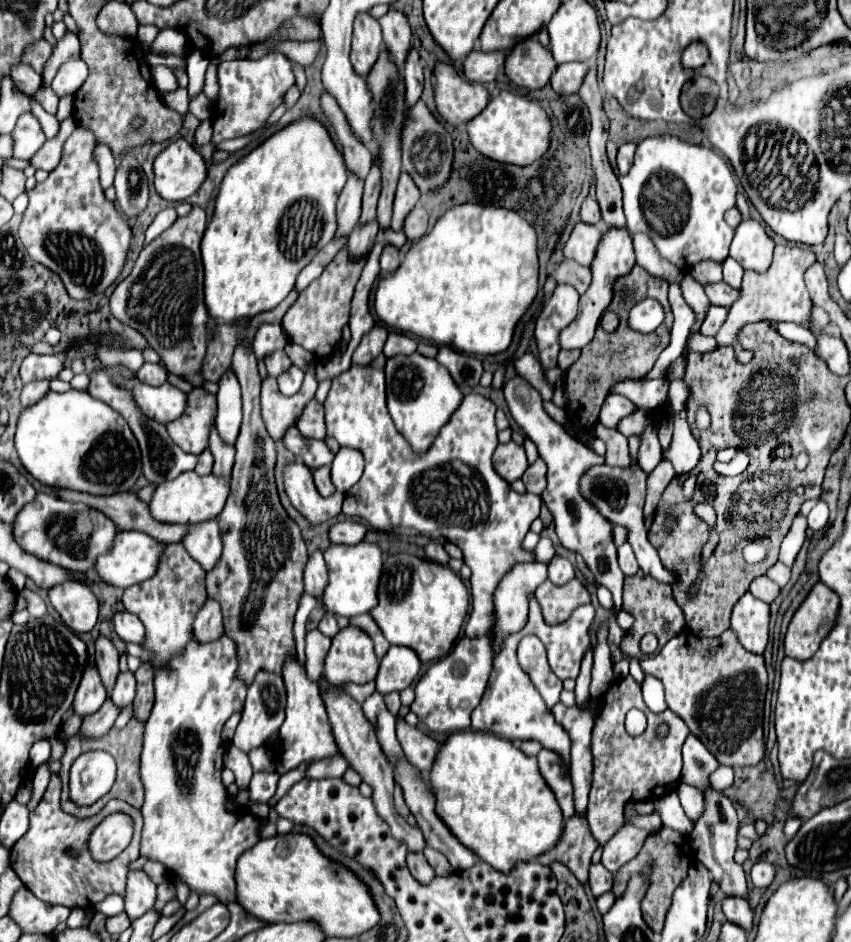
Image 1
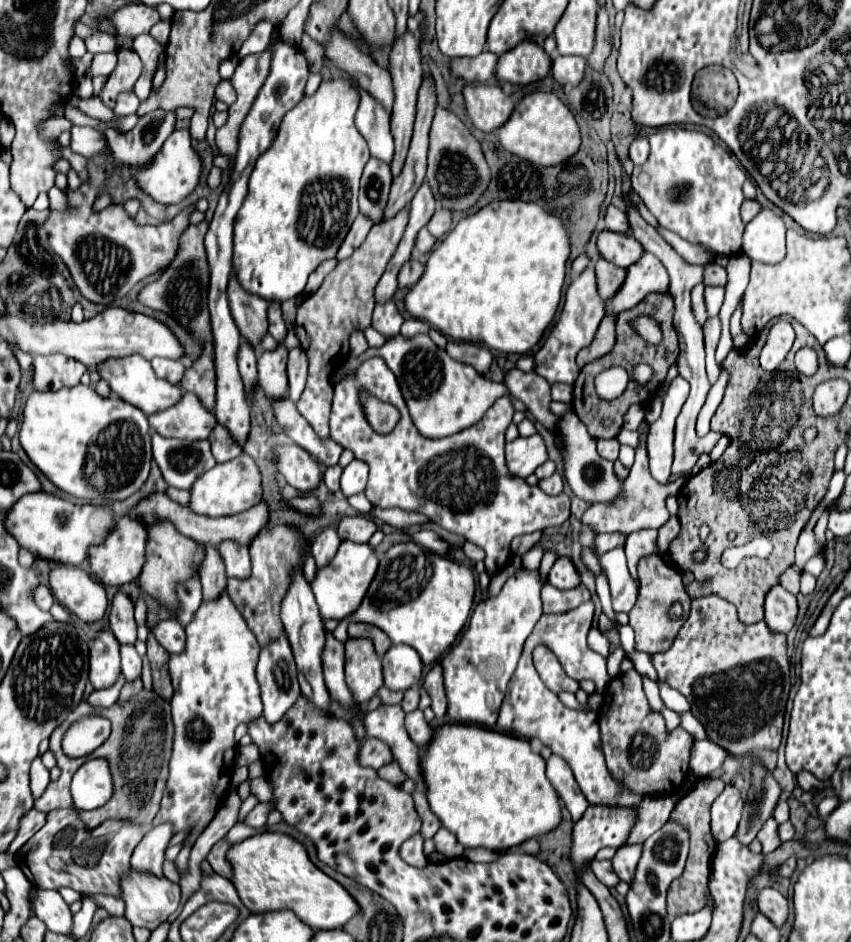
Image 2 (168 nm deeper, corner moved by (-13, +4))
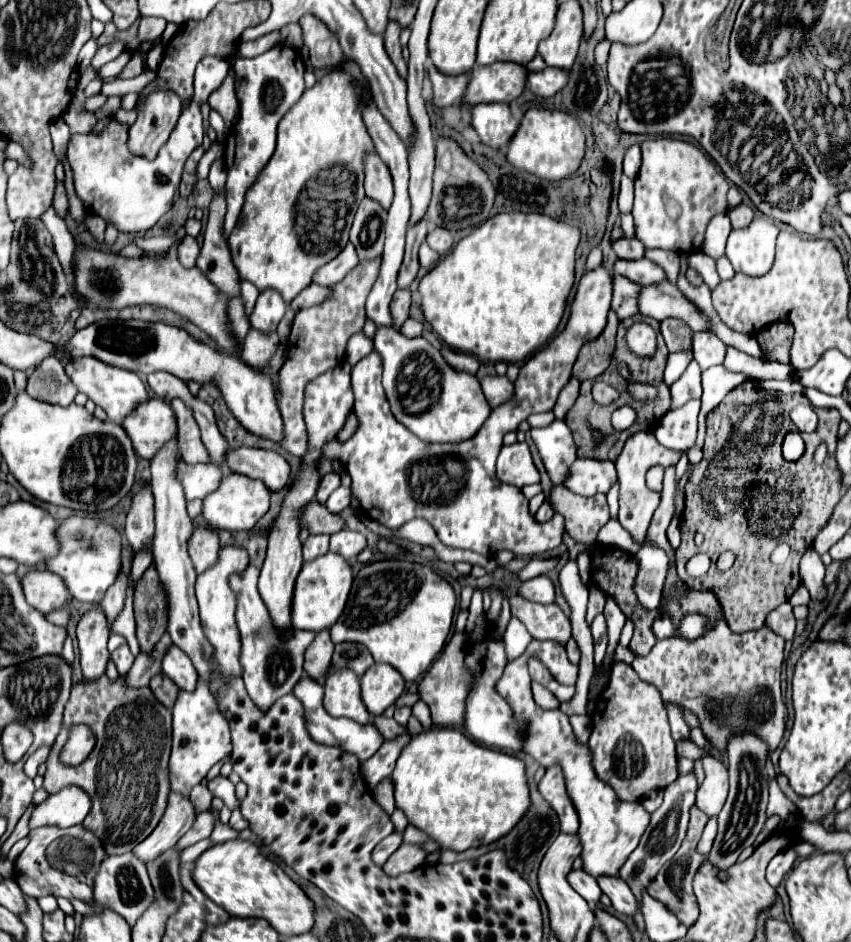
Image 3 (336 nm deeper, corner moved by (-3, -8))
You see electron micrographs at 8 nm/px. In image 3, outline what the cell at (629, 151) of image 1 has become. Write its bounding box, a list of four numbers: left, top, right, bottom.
[623,146,641,178]

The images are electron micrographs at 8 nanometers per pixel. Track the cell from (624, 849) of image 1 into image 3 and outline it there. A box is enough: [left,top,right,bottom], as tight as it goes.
[599,876,637,916]

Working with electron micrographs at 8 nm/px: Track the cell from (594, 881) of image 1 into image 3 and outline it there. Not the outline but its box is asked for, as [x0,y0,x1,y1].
[567,870,603,906]

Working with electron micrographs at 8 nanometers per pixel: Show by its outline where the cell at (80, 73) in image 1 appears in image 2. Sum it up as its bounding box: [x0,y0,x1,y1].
[91,52,117,76]

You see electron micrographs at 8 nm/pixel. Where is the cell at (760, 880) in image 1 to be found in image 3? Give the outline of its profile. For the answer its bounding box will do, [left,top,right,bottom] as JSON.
[767,848,797,888]

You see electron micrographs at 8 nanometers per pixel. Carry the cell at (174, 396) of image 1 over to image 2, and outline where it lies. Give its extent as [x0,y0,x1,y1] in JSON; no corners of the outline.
[95,356,181,416]

